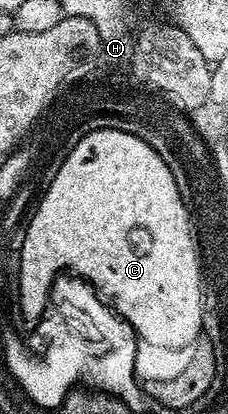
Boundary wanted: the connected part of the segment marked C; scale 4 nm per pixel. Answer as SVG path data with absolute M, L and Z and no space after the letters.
M98 128L96 132L78 137L69 158L65 158L61 170L57 170L57 178L53 178L45 198L33 214L27 227L23 249L20 252L19 285L23 288L31 286L32 297L38 300L51 292L51 283L64 270L71 274L85 274L85 278L89 278L89 282L95 287L95 291L99 293L100 297L119 316L131 324L136 336L145 338L145 342L153 342L154 345L185 348L195 343L195 339L199 337L202 329L202 270L199 251L187 203L178 193L173 174L170 173L166 162L157 154L157 150L153 150L153 146L141 142L141 138L128 132L112 128Z

